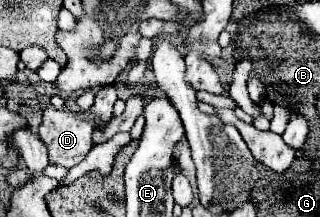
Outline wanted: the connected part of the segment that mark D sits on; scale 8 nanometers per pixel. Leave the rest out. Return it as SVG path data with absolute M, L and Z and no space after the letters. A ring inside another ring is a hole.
M53 106L43 110L39 138L47 146L49 164L61 164L65 168L77 166L93 148L91 134L93 126L75 118L71 110L57 110Z

